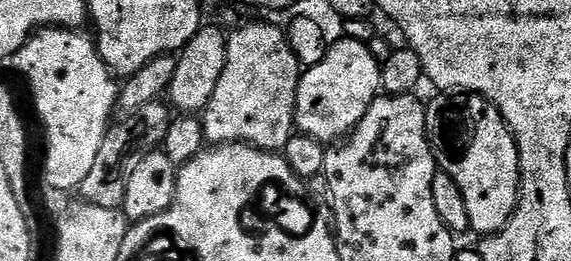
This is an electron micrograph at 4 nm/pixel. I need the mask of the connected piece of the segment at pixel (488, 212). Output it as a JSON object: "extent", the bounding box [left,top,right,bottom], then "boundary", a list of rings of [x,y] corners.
{"extent":[426,93,522,237],"boundary":[[[442,93],[438,98],[427,102],[426,136],[434,154],[434,162],[456,185],[460,185],[460,193],[464,193],[464,205],[468,208],[470,231],[478,237],[494,235],[503,227],[518,208],[518,182],[522,174],[518,168],[518,142],[508,129],[502,114],[494,103],[488,102],[482,95],[469,93]]]}

